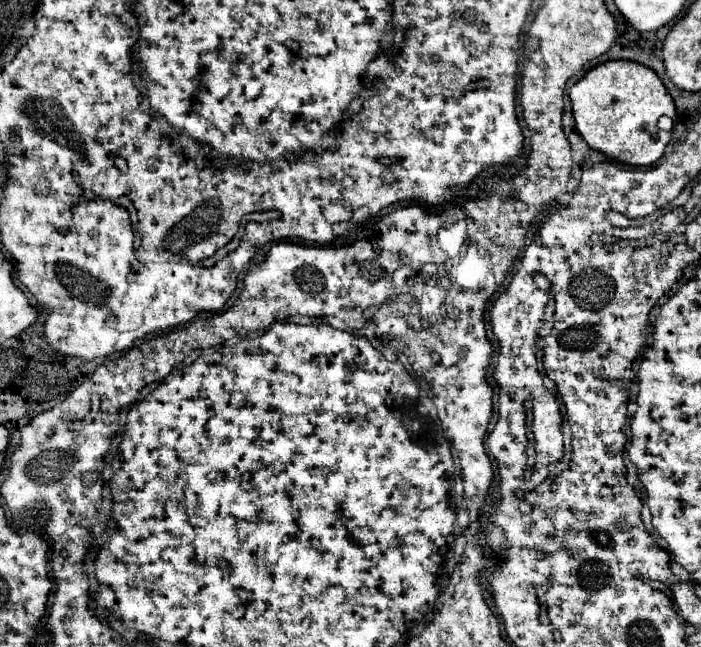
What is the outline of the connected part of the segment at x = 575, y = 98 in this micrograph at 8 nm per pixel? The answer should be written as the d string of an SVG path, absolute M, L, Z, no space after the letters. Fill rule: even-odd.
M611 60L589 70L571 88L571 104L577 130L593 150L635 166L649 166L663 156L671 134L661 132L657 120L663 114L677 116L673 98L659 76L631 60Z

